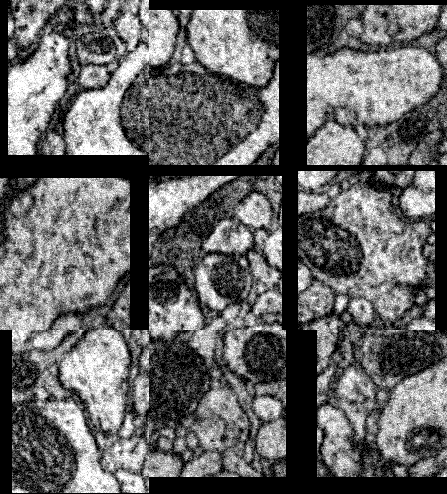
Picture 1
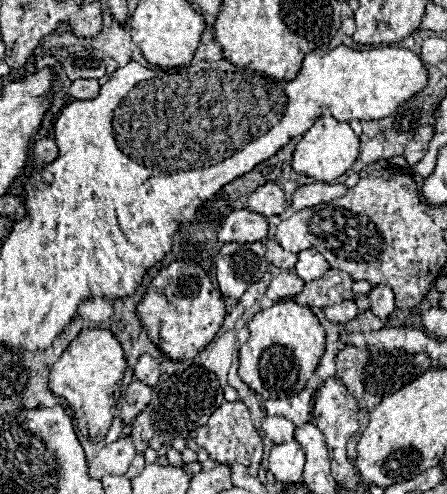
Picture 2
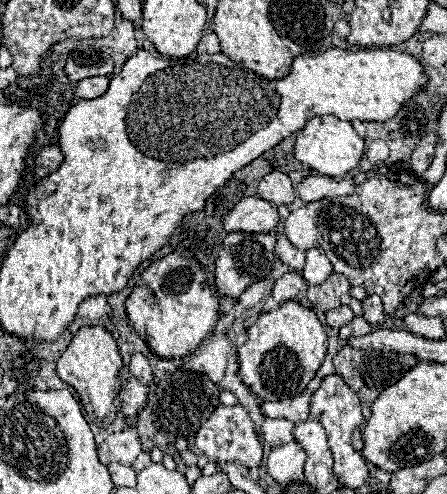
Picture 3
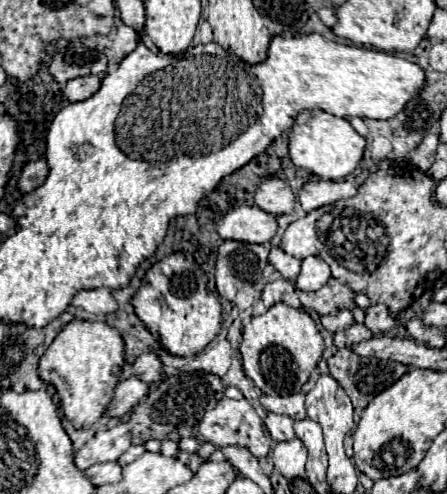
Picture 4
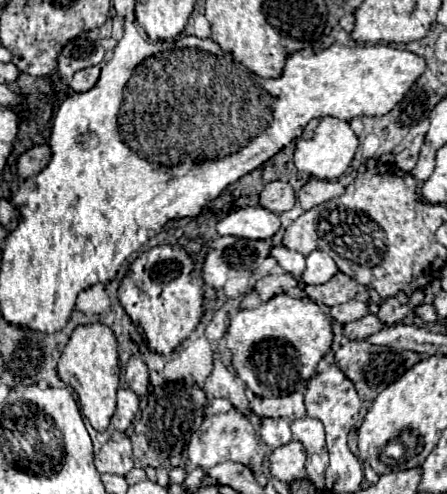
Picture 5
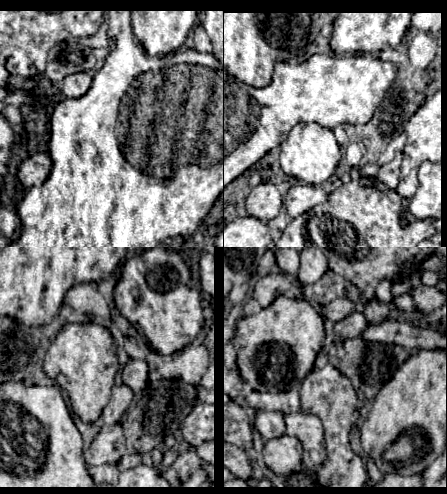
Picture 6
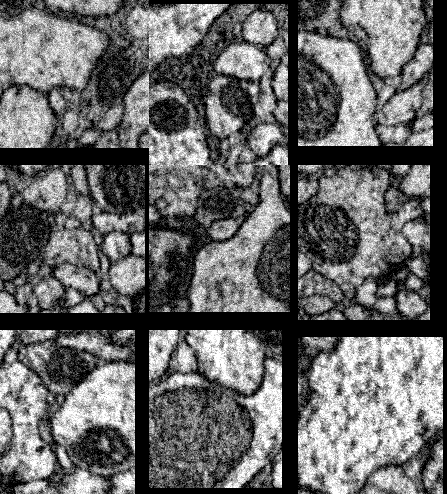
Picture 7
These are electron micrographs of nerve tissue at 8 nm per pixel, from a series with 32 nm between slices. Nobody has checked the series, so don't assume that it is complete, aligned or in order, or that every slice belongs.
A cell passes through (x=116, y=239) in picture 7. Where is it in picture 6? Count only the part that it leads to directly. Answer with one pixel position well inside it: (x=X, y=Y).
(x=272, y=425)

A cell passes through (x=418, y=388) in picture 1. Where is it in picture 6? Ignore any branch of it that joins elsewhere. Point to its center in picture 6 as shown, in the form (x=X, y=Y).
(x=421, y=402)

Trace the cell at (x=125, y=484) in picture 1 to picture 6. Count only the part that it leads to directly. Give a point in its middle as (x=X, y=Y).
(x=104, y=473)

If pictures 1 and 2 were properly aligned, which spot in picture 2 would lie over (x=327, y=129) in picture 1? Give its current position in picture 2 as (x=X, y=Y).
(x=323, y=127)

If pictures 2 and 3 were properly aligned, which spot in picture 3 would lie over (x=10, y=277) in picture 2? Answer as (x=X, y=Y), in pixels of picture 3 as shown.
(x=15, y=286)

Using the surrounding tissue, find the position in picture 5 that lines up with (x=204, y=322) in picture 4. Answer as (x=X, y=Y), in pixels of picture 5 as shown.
(x=182, y=310)

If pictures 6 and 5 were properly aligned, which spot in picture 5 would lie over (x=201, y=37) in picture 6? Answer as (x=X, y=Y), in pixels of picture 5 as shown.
(x=200, y=21)

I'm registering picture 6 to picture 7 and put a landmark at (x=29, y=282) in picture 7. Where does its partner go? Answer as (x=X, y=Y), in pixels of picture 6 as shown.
(x=167, y=456)

